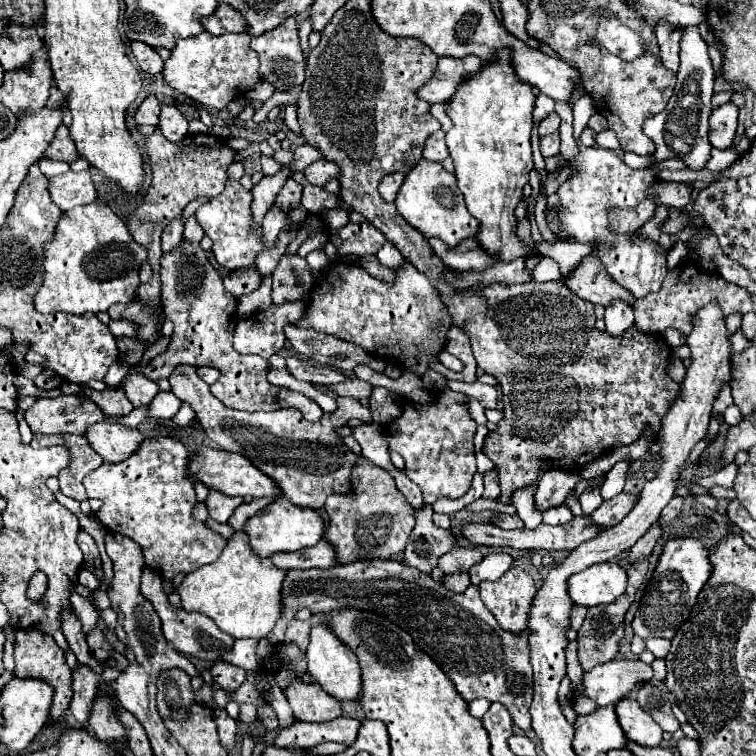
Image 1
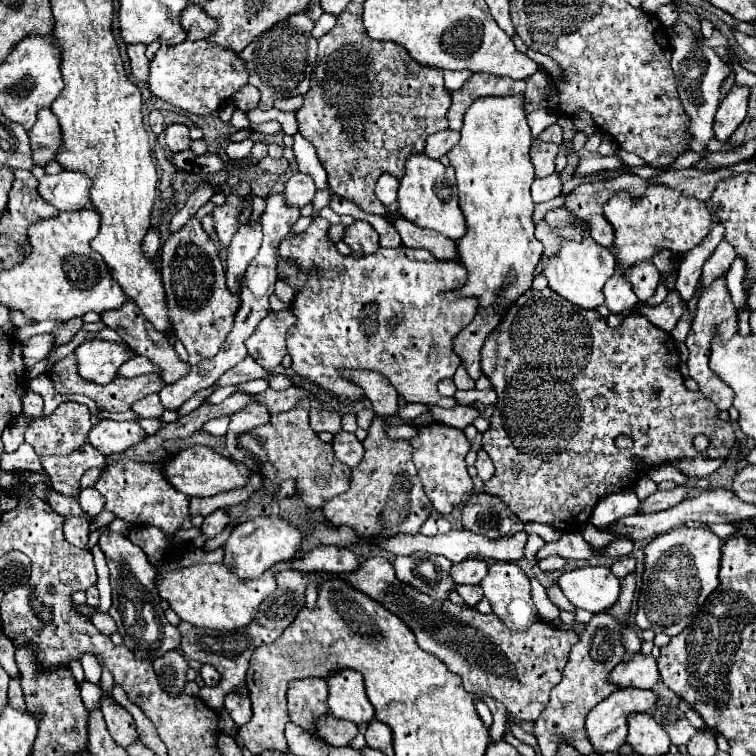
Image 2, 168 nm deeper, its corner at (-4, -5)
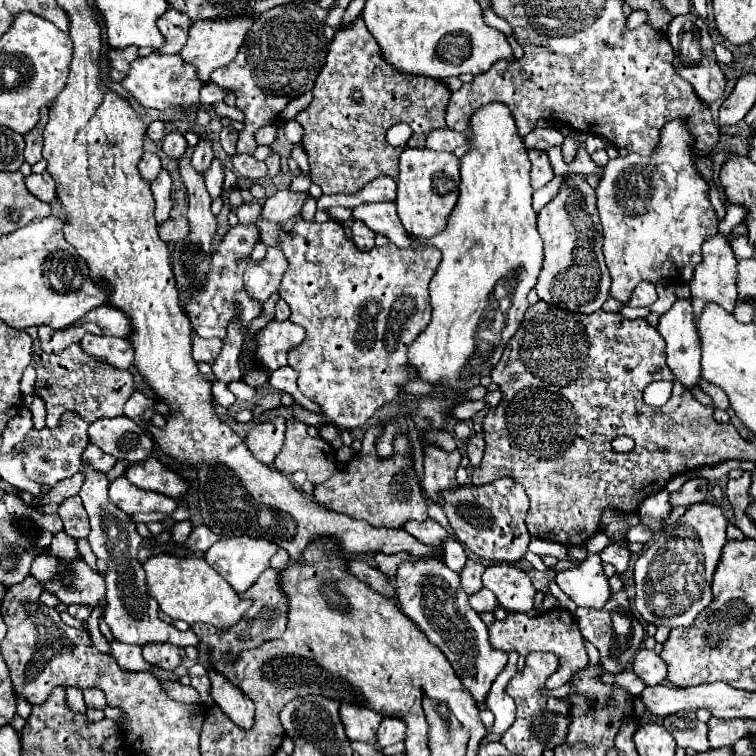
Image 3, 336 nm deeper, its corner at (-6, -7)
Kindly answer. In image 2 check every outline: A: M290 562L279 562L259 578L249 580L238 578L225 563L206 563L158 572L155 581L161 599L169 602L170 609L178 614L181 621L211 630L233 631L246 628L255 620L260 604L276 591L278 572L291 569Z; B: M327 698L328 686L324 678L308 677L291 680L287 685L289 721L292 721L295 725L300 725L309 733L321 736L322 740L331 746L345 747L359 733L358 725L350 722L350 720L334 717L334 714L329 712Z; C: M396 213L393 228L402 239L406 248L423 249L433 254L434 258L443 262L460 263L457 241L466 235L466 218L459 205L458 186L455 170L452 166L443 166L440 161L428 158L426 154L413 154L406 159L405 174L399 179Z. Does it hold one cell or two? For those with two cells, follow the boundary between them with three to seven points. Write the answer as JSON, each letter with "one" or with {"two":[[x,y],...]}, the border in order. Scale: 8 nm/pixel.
{"A":"one","B":{"two":[[328,710],[315,721],[316,733]]},"C":{"two":[[396,212],[415,224],[438,231],[456,241]]}}

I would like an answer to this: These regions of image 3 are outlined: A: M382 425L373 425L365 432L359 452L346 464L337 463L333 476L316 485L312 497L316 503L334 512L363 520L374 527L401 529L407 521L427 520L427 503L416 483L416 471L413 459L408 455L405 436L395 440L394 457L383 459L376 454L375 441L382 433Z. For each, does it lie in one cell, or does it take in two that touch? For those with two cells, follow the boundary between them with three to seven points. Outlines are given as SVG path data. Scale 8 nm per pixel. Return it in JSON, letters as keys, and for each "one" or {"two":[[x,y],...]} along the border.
{"A":"one"}

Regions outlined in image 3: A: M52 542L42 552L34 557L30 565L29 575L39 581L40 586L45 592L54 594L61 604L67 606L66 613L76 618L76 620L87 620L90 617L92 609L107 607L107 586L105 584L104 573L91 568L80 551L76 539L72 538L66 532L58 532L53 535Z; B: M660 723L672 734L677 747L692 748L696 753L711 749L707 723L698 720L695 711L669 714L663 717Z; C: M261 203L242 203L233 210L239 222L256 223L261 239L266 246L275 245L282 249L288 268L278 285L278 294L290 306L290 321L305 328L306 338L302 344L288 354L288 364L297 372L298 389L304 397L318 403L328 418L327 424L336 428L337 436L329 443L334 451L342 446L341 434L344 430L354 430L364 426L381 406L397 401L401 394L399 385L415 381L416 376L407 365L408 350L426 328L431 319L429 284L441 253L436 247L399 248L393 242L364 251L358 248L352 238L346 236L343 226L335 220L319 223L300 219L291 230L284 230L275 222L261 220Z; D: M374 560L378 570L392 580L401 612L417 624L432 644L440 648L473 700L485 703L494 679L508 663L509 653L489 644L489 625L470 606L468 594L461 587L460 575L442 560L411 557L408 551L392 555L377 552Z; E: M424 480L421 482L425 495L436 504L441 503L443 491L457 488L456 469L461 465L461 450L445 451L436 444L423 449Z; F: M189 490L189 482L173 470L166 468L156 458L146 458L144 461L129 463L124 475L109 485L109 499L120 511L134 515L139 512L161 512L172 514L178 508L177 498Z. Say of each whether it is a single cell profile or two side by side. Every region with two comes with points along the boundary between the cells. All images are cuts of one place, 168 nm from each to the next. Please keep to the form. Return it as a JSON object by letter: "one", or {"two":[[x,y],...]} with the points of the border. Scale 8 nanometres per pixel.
{"A":{"two":[[67,606],[73,603],[80,603],[93,608]]},"B":"one","C":"one","D":{"two":[[418,558],[402,561],[397,567],[393,580]]},"E":"one","F":{"two":[[124,475],[133,485],[142,489],[163,493],[176,499]]}}

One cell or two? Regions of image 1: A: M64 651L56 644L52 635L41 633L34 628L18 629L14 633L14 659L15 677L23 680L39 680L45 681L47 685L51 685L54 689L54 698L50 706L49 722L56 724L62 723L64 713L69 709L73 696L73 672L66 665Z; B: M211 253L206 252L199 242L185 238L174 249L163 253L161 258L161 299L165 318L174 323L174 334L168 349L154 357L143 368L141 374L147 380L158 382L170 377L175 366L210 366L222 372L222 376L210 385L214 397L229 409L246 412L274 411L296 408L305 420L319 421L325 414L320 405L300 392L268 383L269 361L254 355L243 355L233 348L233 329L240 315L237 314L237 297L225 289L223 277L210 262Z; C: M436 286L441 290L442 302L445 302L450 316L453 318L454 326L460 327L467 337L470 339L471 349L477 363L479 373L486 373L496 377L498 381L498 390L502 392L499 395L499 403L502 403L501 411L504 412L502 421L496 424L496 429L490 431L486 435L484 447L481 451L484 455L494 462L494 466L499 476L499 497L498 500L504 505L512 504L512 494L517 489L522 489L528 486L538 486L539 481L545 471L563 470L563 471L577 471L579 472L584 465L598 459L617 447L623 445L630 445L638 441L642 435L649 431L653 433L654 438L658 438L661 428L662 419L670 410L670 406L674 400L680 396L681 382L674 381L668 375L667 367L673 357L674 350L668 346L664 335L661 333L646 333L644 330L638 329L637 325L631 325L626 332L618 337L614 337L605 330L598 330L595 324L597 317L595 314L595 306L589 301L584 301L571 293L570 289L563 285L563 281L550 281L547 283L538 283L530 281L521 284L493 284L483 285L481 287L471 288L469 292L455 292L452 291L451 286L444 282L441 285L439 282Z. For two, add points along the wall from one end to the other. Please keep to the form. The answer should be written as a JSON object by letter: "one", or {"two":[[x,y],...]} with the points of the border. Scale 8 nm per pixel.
{"A":"one","B":"one","C":"one"}

